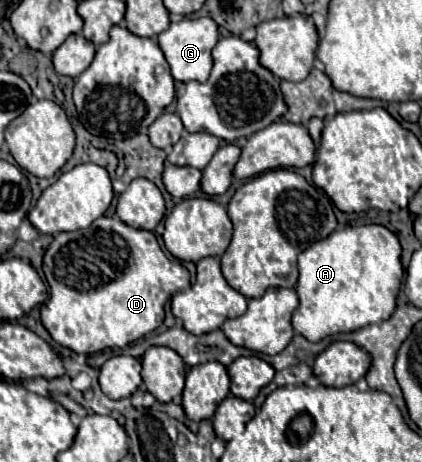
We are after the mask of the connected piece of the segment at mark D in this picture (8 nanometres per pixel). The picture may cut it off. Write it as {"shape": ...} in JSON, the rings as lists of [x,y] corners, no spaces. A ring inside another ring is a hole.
{"shape":[[[99,217],[87,229],[57,233],[45,251],[43,273],[49,283],[49,301],[41,305],[41,323],[53,341],[83,355],[93,355],[111,347],[125,347],[155,331],[165,319],[167,299],[191,285],[189,271],[163,253],[151,231],[133,229],[119,217]]]}

